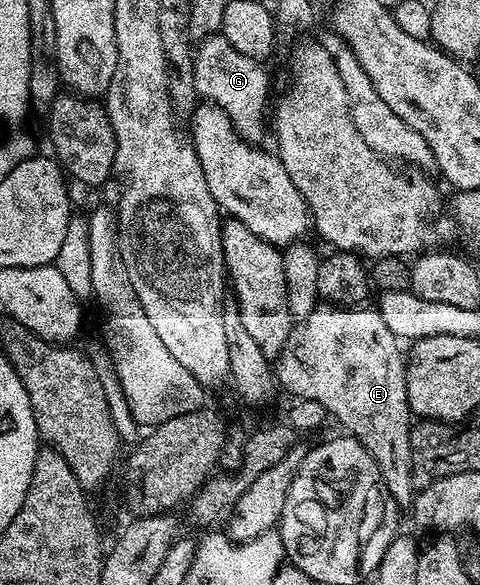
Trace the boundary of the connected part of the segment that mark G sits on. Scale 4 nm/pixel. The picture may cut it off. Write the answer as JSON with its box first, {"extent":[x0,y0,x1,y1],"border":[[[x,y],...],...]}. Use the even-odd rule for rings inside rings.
{"extent":[194,34,268,142],"border":[[[223,34],[203,37],[194,52],[197,97],[226,110],[236,133],[249,142],[260,142],[264,136],[264,107],[268,104],[268,76],[264,68],[261,61],[246,58],[242,50],[230,46]]]}

